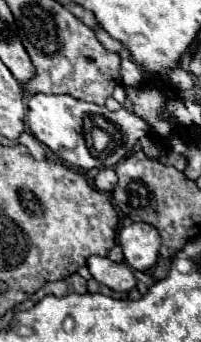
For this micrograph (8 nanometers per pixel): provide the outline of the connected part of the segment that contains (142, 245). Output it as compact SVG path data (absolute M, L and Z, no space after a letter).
M131 223L119 233L119 245L123 247L125 261L137 271L149 271L157 263L161 237L149 223Z

